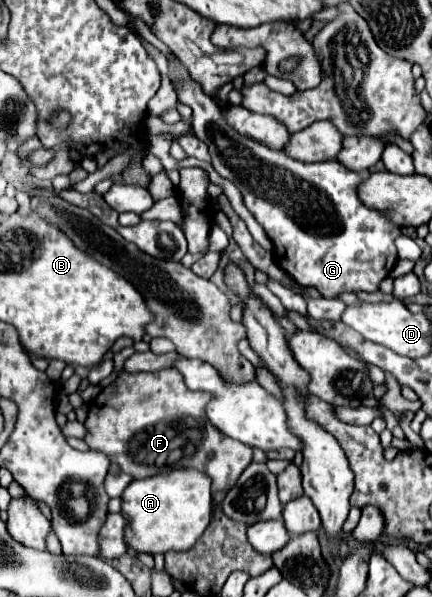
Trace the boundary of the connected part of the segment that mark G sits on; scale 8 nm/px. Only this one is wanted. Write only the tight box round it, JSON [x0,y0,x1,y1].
[169,57,401,299]

